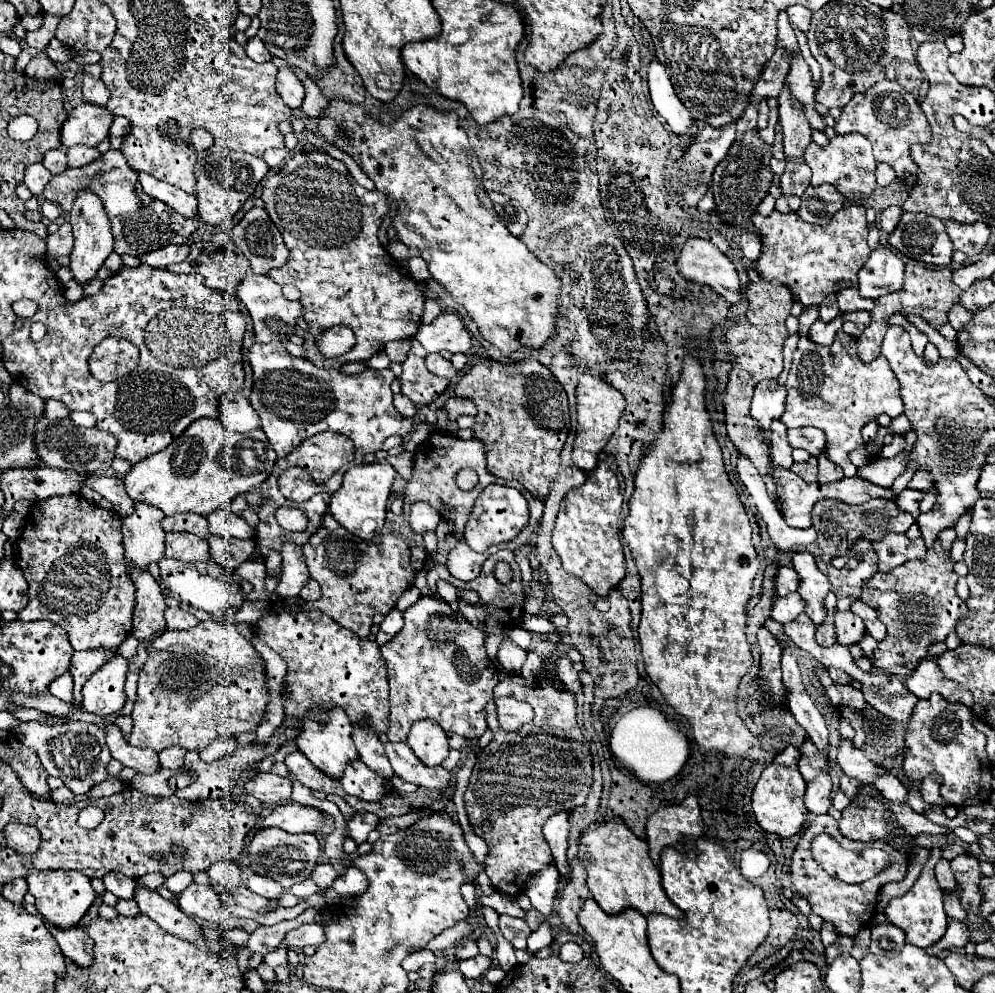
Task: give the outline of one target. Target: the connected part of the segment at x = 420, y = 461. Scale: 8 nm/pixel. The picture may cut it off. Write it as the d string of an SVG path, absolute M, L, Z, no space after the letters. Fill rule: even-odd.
M433 433L431 441L425 441L419 445L415 457L413 457L413 473L411 479L405 483L403 489L403 497L407 503L415 505L419 501L429 503L437 513L443 515L443 519L447 523L453 523L451 535L455 535L457 539L463 539L463 529L465 523L469 519L471 507L477 499L477 495L483 491L483 487L487 487L489 483L505 483L505 479L497 479L493 473L487 471L487 451L485 451L485 443L481 439L459 439L451 433ZM461 469L473 469L479 475L479 483L475 489L471 491L463 491L457 487L455 483L455 475Z

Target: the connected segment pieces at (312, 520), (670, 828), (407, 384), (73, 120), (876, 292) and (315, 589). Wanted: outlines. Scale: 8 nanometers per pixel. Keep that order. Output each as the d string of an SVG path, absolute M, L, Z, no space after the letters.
M317 493L313 495L305 505L299 505L303 511L307 511L307 519L309 519L309 525L305 529L305 537L313 535L319 527L321 527L321 517L325 515L327 511L327 501L329 501L329 493Z
M687 795L679 805L659 807L647 819L647 843L649 843L649 857L659 863L659 853L667 845L675 845L681 837L701 837L703 835L703 821L699 813L699 803L695 795Z
M415 341L415 347L407 353L407 359L401 363L403 373L399 377L401 381L401 393L407 395L413 403L431 403L439 393L445 391L449 385L447 379L435 377L427 365L425 365L427 351L421 347L419 341Z
M81 103L71 111L61 127L61 145L65 149L73 145L97 147L109 135L111 121L113 115L107 109L95 107L91 103Z
M877 243L867 263L859 269L859 293L863 297L881 297L903 287L903 261Z
M309 579L309 583L307 583L307 587L303 587L303 591L299 593L299 597L303 599L303 601L317 601L319 597L321 597L321 589L319 589L319 583L315 583L313 579Z

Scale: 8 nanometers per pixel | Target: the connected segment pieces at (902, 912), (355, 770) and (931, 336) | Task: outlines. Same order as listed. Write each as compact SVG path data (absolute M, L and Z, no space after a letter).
M933 851L929 861L923 867L919 879L915 881L915 885L905 895L891 899L885 907L885 911L883 911L889 923L893 923L893 925L897 925L905 931L907 943L917 945L921 949L925 949L925 947L933 945L935 941L939 941L947 931L947 915L945 915L945 909L943 909L943 893L941 893L941 889L935 881L935 873L933 873L933 867L939 861L939 857L941 855L937 851Z
M355 759L345 767L341 785L349 795L357 795L367 801L381 799L383 795L391 793L391 781L389 779L385 781L385 777L379 777L361 759Z
M907 317L919 331L923 331L927 335L927 339L939 349L941 357L951 357L951 359L957 359L959 355L959 349L957 349L957 343L955 341L947 341L939 331L931 331L931 327L927 327L927 323L923 323L921 319L915 319L915 317Z

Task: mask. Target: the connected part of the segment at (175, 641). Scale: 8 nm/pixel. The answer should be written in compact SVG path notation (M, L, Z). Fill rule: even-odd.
M201 621L183 631L167 629L159 643L165 647L149 647L149 659L139 673L137 701L131 713L133 731L127 735L129 745L149 747L157 753L171 745L203 751L217 737L237 737L259 727L269 703L265 667L259 655L239 655L239 647L253 645L235 625Z

